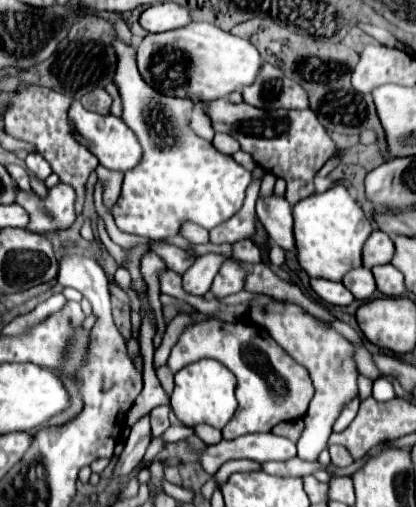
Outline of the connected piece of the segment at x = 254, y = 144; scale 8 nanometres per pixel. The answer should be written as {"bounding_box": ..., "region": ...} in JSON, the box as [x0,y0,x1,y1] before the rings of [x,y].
{"bounding_box":[210,99,336,205],"region":[[[216,99],[210,103],[210,117],[214,131],[232,135],[240,143],[242,151],[254,157],[256,165],[286,181],[286,199],[292,205],[314,193],[314,175],[336,151],[334,141],[310,109],[264,111],[248,103],[234,105],[228,99]]]}

